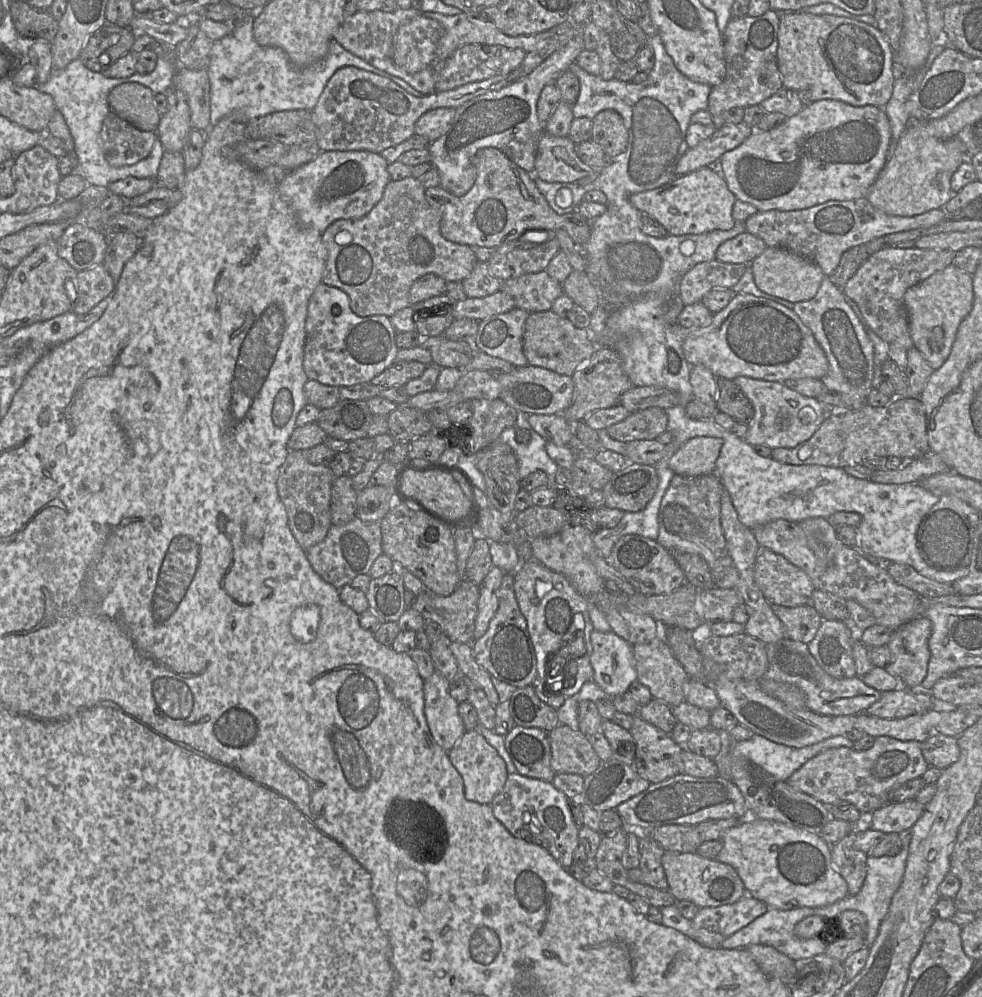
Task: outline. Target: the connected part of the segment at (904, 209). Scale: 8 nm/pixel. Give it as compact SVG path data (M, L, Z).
M912 121L866 197L874 207L893 216L911 217L943 208L954 194L950 186L951 178L966 159L963 134L940 140L927 132L925 122Z

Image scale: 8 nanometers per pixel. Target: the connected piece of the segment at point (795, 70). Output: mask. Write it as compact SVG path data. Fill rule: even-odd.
M804 11L780 14L777 64L783 86L799 93L805 105L832 99L857 107L872 105L884 108L891 98L897 76L895 53L884 33L876 26L851 18L816 15Z

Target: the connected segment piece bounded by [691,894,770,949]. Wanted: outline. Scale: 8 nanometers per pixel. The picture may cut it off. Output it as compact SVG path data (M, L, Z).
M749 894L732 904L700 908L691 920L694 929L693 939L708 948L721 948L725 939L769 909L765 902Z

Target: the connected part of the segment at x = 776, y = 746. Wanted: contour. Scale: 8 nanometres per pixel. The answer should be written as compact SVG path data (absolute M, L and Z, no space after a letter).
M723 733L723 745L719 754L713 760L716 762L719 774L730 779L731 756L732 758L747 758L757 764L777 780L786 781L804 763L819 753L836 747L853 748L854 742L843 735L827 738L818 743L803 747L794 748L784 744L775 743L761 735L755 734L748 740L734 742L729 733Z

